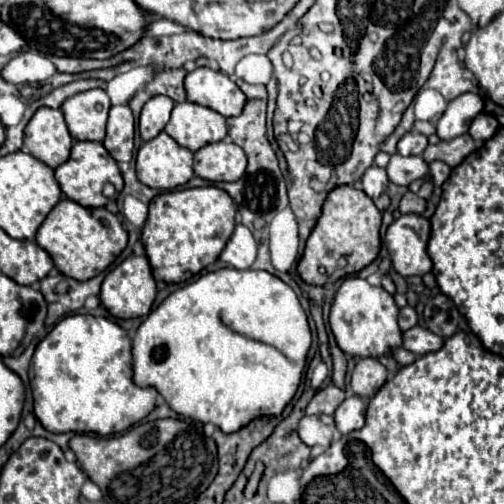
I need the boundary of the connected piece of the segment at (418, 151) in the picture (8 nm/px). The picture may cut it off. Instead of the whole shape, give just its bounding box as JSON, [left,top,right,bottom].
[398,131,428,155]

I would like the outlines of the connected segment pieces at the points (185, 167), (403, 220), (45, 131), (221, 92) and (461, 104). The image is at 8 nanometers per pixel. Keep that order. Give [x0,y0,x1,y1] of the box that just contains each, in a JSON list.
[[136,131,192,189],[386,213,432,275],[24,107,72,169],[184,67,246,117],[436,93,484,139]]

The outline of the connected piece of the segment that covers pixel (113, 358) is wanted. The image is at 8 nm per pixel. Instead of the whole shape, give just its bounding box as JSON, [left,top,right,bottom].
[29,315,156,437]

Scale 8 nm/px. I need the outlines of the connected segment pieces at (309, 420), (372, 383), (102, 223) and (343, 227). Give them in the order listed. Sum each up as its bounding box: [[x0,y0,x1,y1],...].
[[298,415,336,447],[350,357,386,399],[36,199,128,281],[298,185,382,285]]

